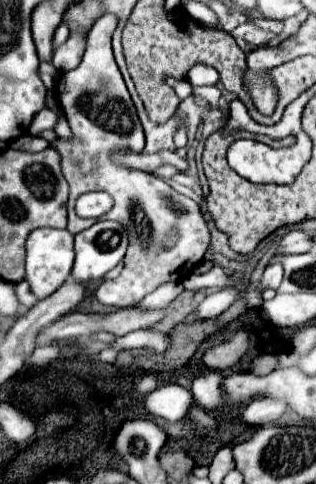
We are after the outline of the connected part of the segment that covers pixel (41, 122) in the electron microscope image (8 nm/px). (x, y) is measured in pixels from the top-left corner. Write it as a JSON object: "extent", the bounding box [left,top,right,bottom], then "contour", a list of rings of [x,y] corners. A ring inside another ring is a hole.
{"extent":[29,108,57,134],"contour":[[[43,108],[39,114],[35,114],[31,126],[29,126],[29,134],[41,134],[45,128],[53,130],[57,122],[57,114],[51,112],[49,108]]]}

